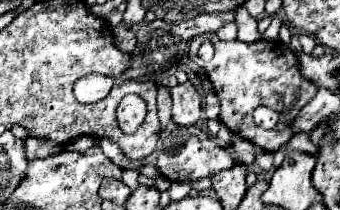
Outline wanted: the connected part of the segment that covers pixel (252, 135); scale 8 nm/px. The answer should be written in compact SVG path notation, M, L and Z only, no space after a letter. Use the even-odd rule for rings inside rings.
M215 34L195 36L193 48L199 48L203 42L211 42L215 46L215 54L203 66L203 70L209 76L213 90L221 102L219 120L241 138L253 142L255 146L267 152L275 152L281 144L285 144L291 138L289 122L293 120L297 110L301 110L301 106L305 106L317 94L317 86L307 78L303 78L303 74L299 72L297 54L283 42L267 42L267 40L257 40L251 44L239 40L223 42ZM257 106L271 106L279 110L279 122L275 130L263 130L255 126L251 112Z

